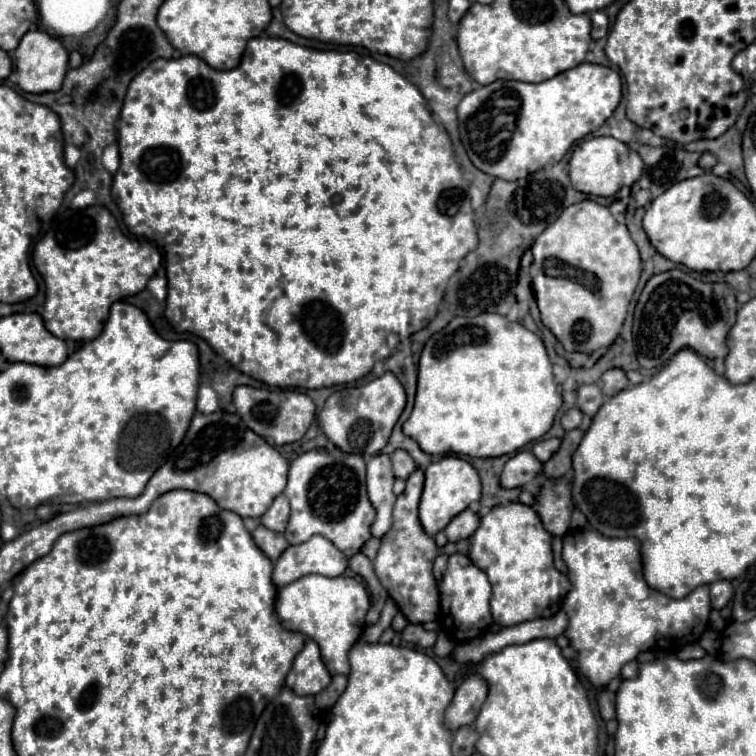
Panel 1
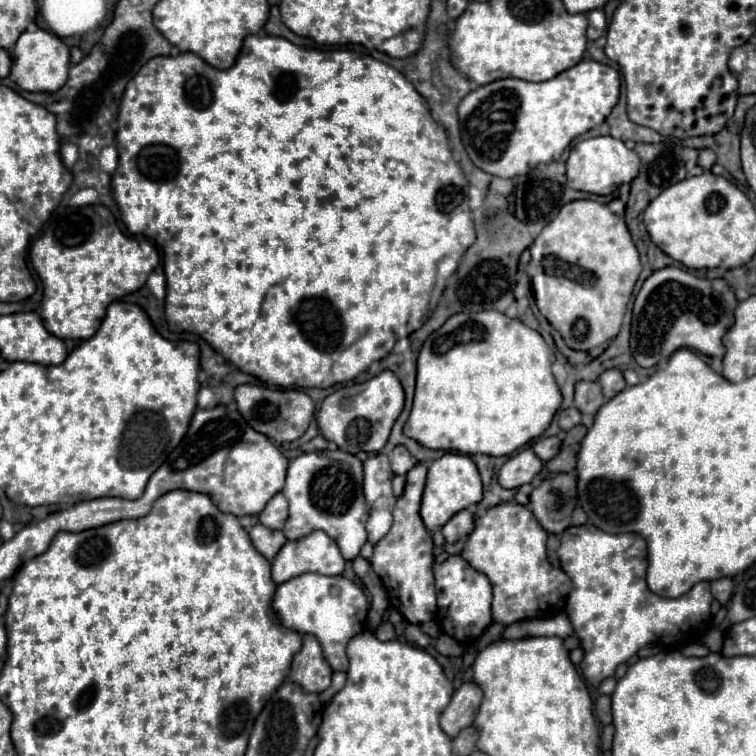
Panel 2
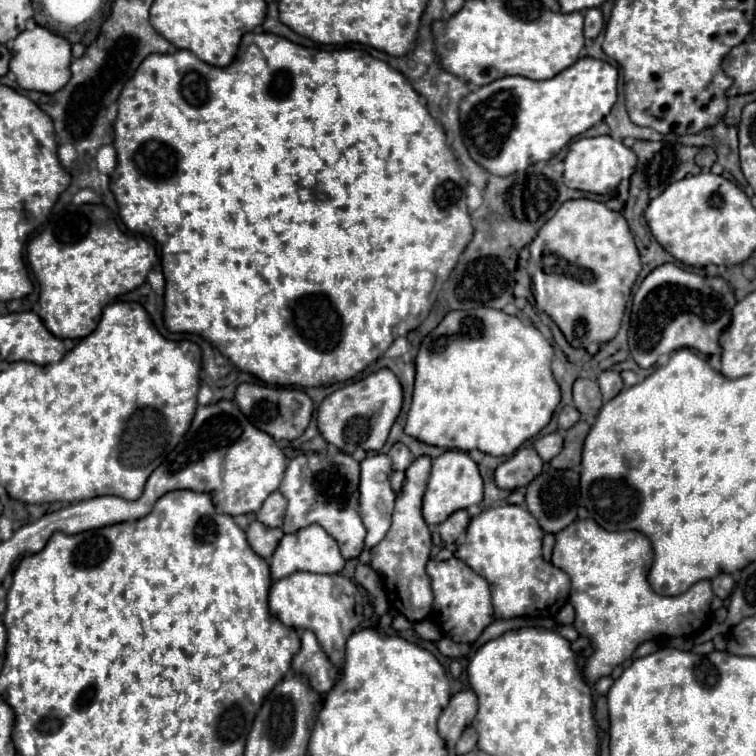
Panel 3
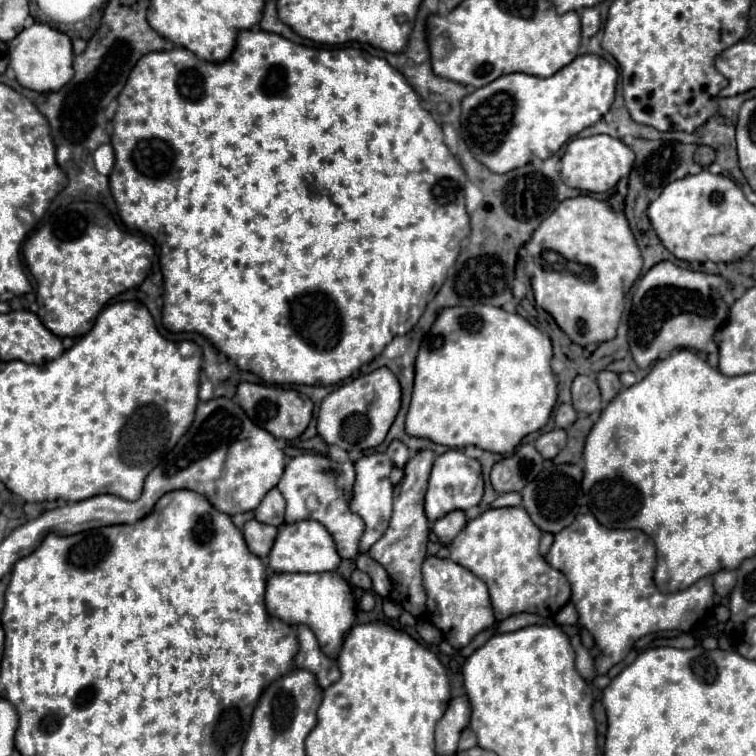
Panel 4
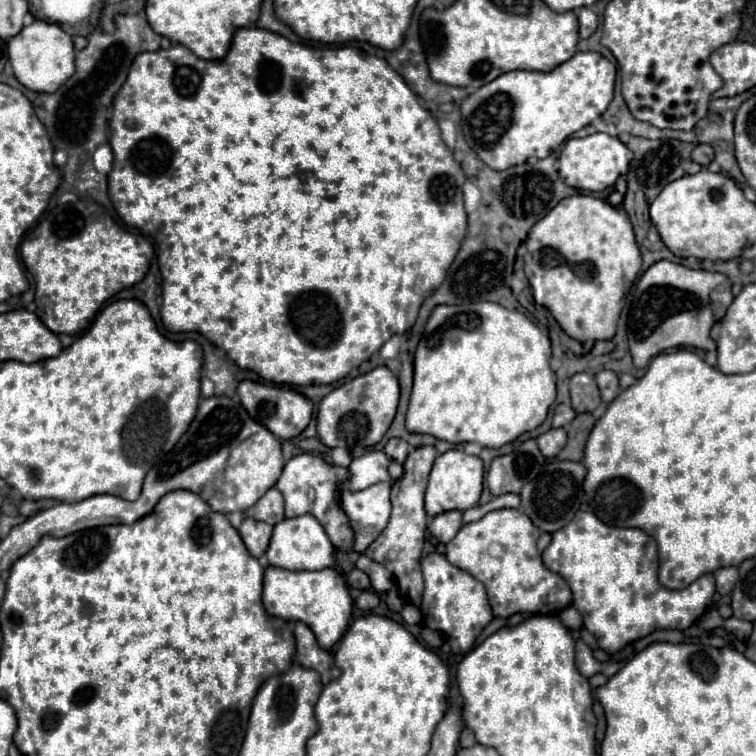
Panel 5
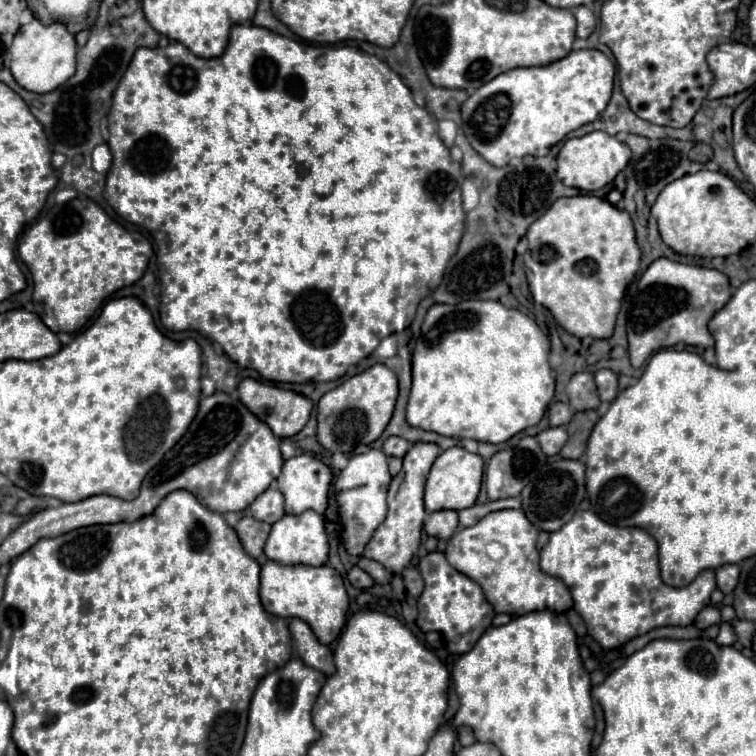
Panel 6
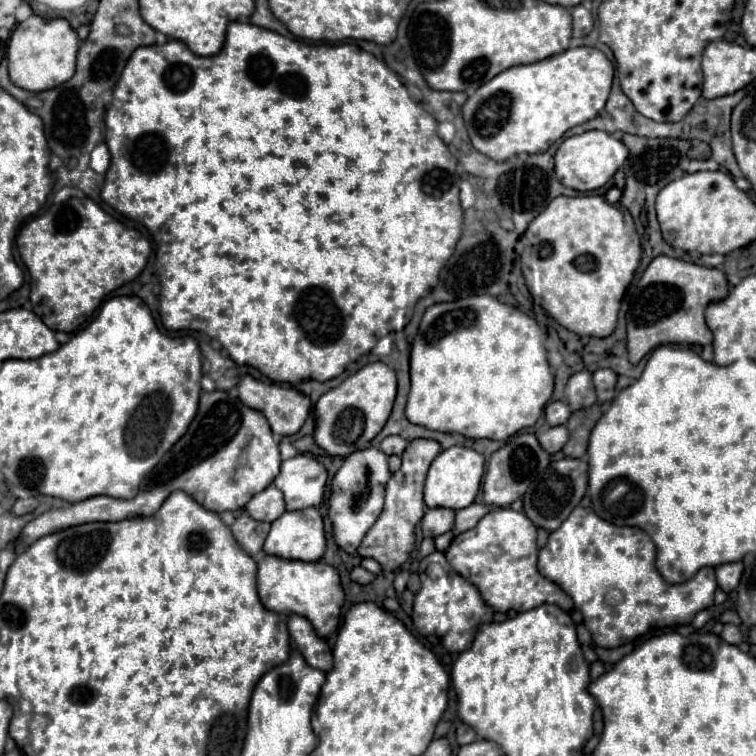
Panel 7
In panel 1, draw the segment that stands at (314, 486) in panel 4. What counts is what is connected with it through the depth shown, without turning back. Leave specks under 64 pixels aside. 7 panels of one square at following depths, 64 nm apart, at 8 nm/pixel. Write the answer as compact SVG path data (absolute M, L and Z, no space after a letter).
M310 450L300 454L296 460L290 462L284 496L288 496L292 508L292 516L284 536L292 546L306 542L314 534L320 534L350 558L360 552L364 542L372 536L370 526L376 520L376 510L368 500L366 462L360 454L344 454L340 450Z

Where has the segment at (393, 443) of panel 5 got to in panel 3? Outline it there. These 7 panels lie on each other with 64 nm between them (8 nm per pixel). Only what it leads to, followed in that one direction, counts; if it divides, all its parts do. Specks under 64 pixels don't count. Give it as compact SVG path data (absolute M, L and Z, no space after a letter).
M394 444L392 446L392 450L388 452L388 456L390 456L390 460L392 460L392 470L406 470L416 458L412 456L412 452L404 446L404 444Z

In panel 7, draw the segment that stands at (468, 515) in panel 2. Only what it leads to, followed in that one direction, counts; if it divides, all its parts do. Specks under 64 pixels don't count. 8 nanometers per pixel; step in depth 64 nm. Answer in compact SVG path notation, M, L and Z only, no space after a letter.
M448 508L426 510L420 526L422 526L424 536L430 536L430 538L446 534L446 532L450 532L454 528L454 512L448 510Z

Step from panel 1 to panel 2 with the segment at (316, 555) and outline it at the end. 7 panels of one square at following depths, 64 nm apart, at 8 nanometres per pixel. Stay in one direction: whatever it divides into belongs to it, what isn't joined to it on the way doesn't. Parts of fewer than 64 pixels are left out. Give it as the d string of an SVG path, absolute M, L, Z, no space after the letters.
M312 532L304 540L286 542L272 562L272 580L284 584L304 572L324 576L338 576L344 572L346 560L342 558L336 542L324 532Z

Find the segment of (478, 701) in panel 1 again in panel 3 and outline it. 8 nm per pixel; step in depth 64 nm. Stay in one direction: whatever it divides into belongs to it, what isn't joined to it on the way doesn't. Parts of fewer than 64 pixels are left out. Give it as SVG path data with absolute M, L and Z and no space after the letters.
M470 688L452 696L450 704L444 708L442 716L438 718L438 732L446 740L448 748L454 748L464 728L472 724L476 716L476 708L478 708L476 692Z

